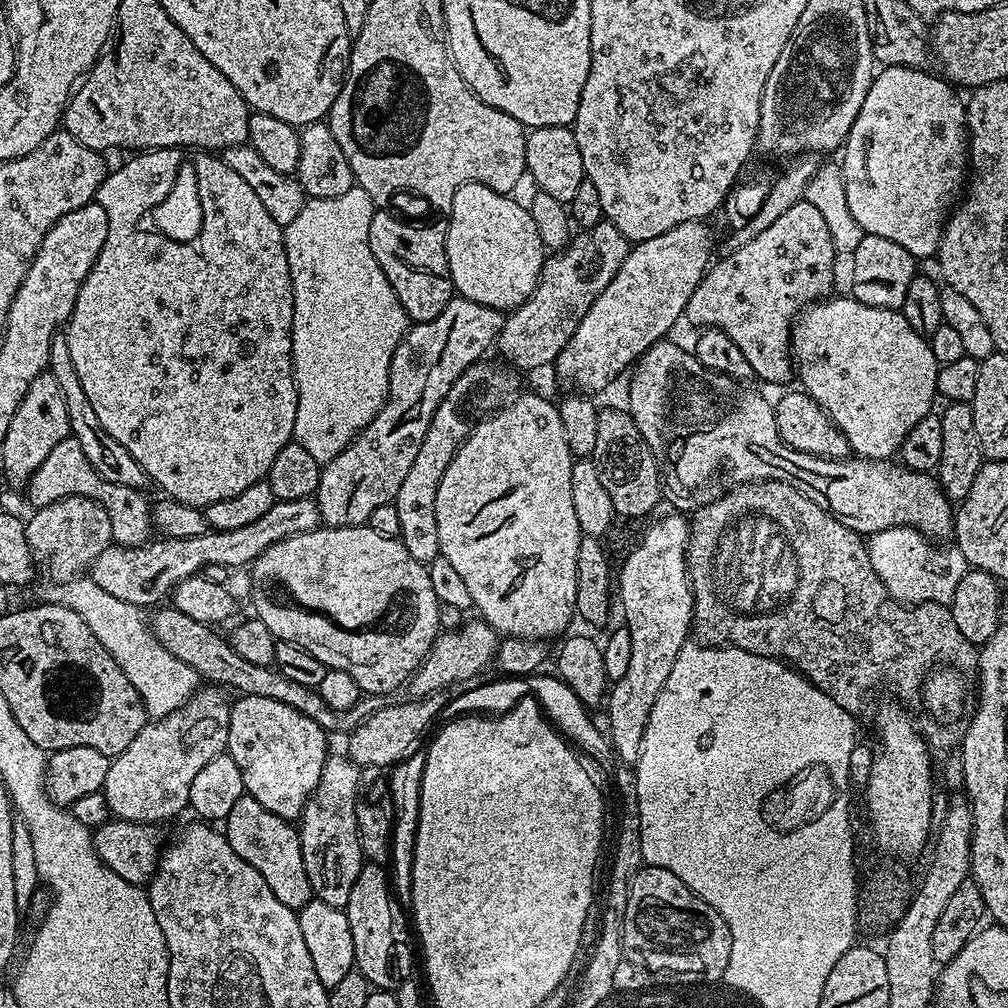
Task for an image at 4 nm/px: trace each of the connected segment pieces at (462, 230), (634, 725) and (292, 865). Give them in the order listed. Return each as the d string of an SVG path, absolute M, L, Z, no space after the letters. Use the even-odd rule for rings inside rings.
M464 184L454 194L452 211L446 216L448 224L444 234L453 289L468 300L501 310L511 310L525 304L530 294L534 294L534 286L546 259L546 249L538 234L538 226L534 226L531 211L512 199L516 198L490 190L490 186L485 184Z
M664 516L648 528L636 549L618 568L618 604L624 607L624 620L630 634L630 666L611 685L606 697L606 732L619 759L635 765L642 750L646 722L658 694L674 670L678 654L689 643L692 626L692 581L688 579L689 521L680 516Z
M245 794L234 802L230 814L222 821L222 831L228 837L230 846L234 846L234 854L262 874L266 878L266 886L279 898L285 906L293 910L305 908L314 899L310 878L306 878L306 866L302 862L302 846L300 845L300 834L297 825L291 820L278 818L262 802Z

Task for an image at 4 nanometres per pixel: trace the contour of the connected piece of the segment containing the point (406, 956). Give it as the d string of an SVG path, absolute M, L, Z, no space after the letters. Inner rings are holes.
M365 863L354 882L354 890L350 890L346 911L350 922L350 938L354 938L355 971L363 974L373 989L399 988L411 977L408 975L412 972L414 936L405 909L393 896L389 873L381 865Z

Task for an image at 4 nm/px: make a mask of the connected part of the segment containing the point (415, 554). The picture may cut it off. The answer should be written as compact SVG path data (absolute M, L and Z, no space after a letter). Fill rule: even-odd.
M500 362L484 363L471 364L450 386L450 390L446 390L442 402L438 402L438 410L434 410L434 418L430 418L426 438L422 438L422 447L418 449L402 486L398 486L394 503L402 525L399 540L404 543L406 550L410 550L410 558L425 566L432 564L434 558L440 555L436 499L438 482L442 482L446 466L450 466L454 454L463 446L465 438L476 429L477 424L501 407L513 391L514 372L511 367Z

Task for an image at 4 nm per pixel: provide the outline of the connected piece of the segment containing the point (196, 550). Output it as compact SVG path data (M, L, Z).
M290 498L277 500L262 518L250 522L250 526L242 526L238 530L209 530L198 534L198 538L156 538L151 542L129 548L123 543L113 542L108 545L98 558L94 558L90 575L92 581L106 594L118 598L118 602L130 602L137 606L152 604L156 606L160 600L169 595L186 578L203 573L209 565L219 565L237 570L251 565L274 542L282 542L286 538L294 538L294 534L306 534L310 530L321 527L320 510L315 499Z

